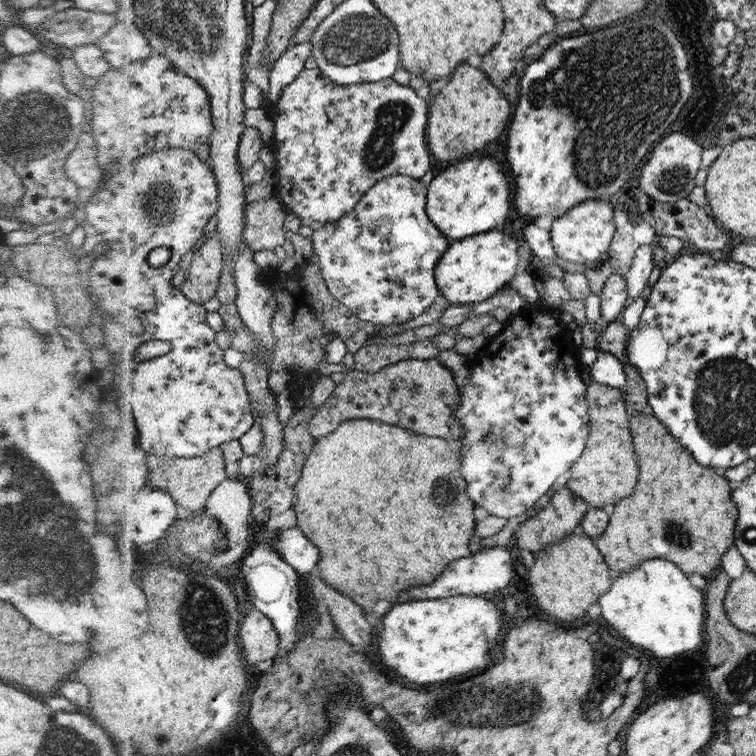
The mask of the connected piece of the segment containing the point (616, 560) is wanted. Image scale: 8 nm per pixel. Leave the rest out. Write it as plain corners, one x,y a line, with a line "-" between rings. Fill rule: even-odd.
651,410
632,412
630,427
633,436
638,436
638,456
642,456
642,480
637,482
638,492
615,504
606,530
595,540
596,545
616,574
628,573
644,561
663,559
680,565
686,575
700,574
706,579
721,566
720,560
732,544
734,524
737,524
739,515
739,509
732,501
726,476
722,471
698,464
692,452
669,432
666,424

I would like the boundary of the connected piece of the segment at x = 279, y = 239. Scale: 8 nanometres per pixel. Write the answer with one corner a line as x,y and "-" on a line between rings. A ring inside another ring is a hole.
280,198
250,203
247,206
248,220
244,236
252,250
273,250
286,244
287,230
284,228
289,211

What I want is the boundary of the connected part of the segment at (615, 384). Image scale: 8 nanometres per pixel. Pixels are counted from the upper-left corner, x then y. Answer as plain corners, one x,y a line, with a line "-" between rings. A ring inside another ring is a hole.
600,350
597,352
596,362
589,368
589,376
591,381
612,388
622,389
626,382
625,370
620,358

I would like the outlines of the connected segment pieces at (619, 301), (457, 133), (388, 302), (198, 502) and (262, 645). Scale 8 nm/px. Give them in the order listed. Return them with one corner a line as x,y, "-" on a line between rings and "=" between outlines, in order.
614,273
604,285
601,294
601,320
605,324
618,320
619,314
630,302
627,293
627,282
625,275
=
468,64
458,66
458,72
454,72
448,86
430,104
430,124
427,133
434,158
442,162
458,162
466,154
484,148
500,136
500,132
506,128
510,120
510,114
510,102
504,98
498,86
494,86
493,82
486,78
482,70
472,68
=
392,175
374,183
369,194
349,215
314,233
315,254
322,265
325,281
340,302
372,326
408,322
428,310
440,296
434,274
435,264
446,252
450,240
429,217
427,196
428,185
420,183
420,179
=
222,447
207,452
204,456
193,459
179,459
173,457
163,459
153,458
151,462
151,485
156,488
164,488
170,492
180,506
186,506
190,510
202,510
205,508
208,498
224,482
229,479
228,464
=
252,608
245,617
240,640
249,664
269,664
282,652
280,639
274,620
260,609

